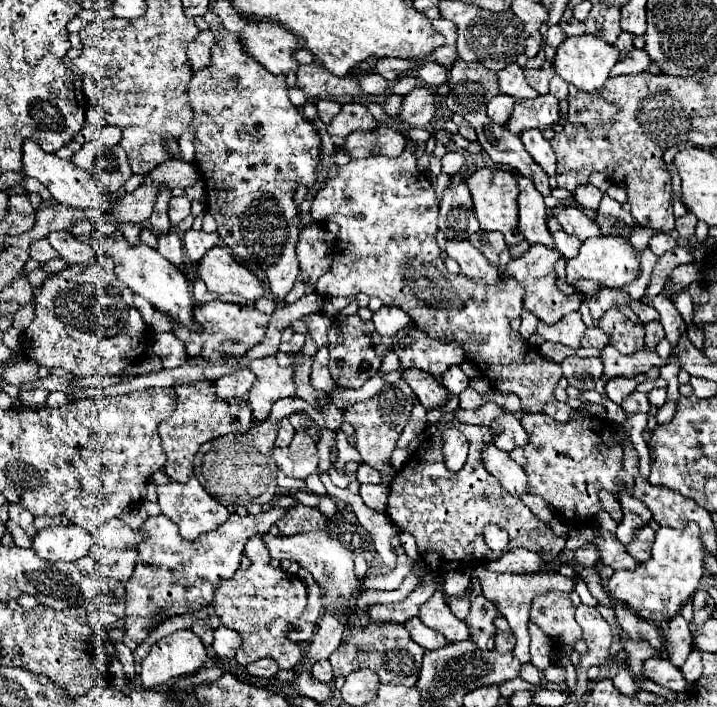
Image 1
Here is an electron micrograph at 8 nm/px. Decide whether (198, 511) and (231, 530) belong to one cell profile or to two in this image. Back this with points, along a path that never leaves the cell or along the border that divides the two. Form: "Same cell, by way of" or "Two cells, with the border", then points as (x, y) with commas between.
Two cells, with the border (162, 513), (169, 520), (177, 524), (180, 535), (185, 540), (197, 540), (202, 535), (218, 530), (219, 526), (222, 526), (229, 519), (230, 515)

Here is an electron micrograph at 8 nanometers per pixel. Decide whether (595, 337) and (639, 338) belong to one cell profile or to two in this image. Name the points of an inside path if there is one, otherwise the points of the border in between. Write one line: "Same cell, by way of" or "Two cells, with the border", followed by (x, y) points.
Two cells, with the border (598, 326), (599, 328), (601, 328), (601, 330), (603, 330), (603, 332), (606, 332), (608, 335), (610, 335), (610, 345)

